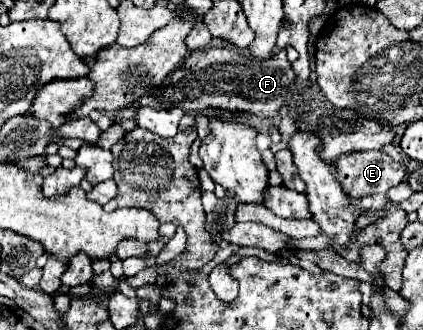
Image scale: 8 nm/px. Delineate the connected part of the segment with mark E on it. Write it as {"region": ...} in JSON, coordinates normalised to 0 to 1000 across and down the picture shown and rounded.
{"region":[[[849,455],[849,467],[811,467],[787,491],[792,539],[830,600],[868,588],[910,588],[920,570],[948,558],[962,509],[924,485],[901,455]]]}

